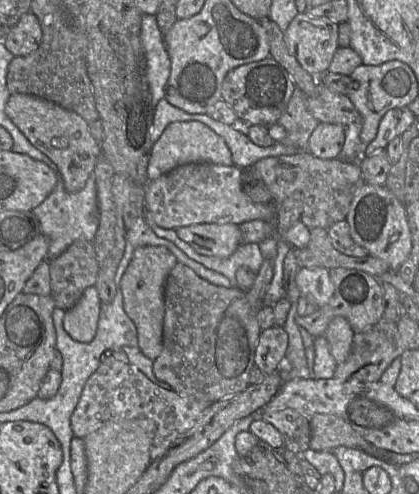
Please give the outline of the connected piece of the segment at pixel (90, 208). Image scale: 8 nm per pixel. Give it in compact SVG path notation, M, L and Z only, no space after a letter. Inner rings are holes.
M59 174L54 190L31 212L38 218L41 233L49 241L48 262L61 255L75 241L85 240L92 243L99 227L97 189L93 174L87 180L85 187L76 193L66 191L63 179Z

